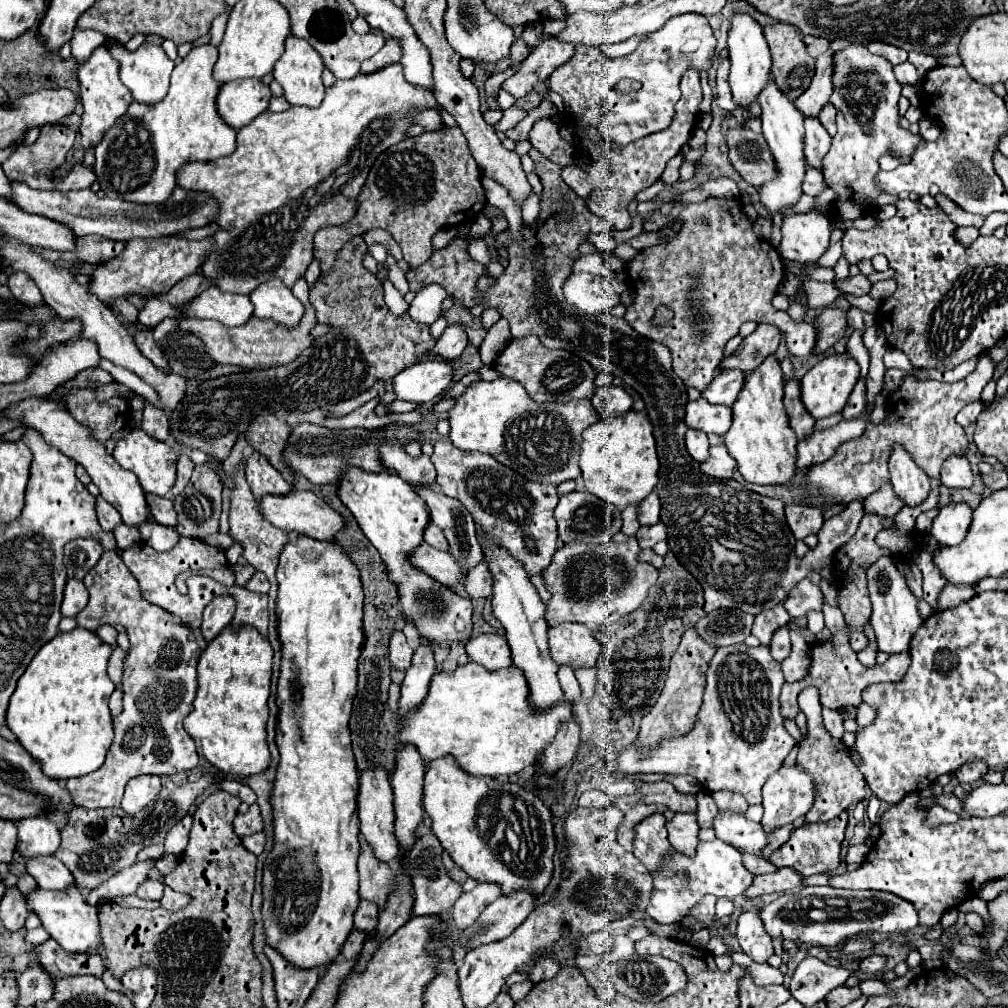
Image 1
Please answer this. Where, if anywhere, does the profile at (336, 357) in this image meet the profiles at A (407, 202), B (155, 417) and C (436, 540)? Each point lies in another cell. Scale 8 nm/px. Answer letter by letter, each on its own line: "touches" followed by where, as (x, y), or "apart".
A: touches (339, 250)
B: touches (168, 423)
C: apart

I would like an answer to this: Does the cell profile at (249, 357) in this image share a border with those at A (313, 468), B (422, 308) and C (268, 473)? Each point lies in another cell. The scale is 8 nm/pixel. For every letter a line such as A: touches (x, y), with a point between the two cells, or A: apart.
A: apart
B: apart
C: apart

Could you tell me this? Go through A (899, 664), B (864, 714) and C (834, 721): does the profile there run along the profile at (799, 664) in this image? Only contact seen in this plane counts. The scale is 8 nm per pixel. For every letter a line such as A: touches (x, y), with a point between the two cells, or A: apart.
A: touches (807, 669)
B: apart
C: apart

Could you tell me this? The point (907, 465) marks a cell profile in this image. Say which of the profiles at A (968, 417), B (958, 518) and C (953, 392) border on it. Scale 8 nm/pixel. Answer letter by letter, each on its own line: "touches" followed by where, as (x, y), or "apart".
A: apart
B: apart
C: touches (909, 456)

